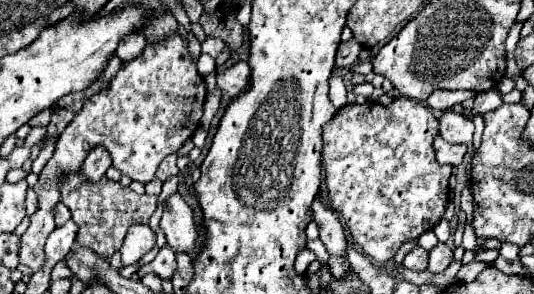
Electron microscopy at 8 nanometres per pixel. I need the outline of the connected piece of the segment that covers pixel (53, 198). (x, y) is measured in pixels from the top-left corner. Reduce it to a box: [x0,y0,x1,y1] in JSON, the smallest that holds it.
[18,33,206,271]

